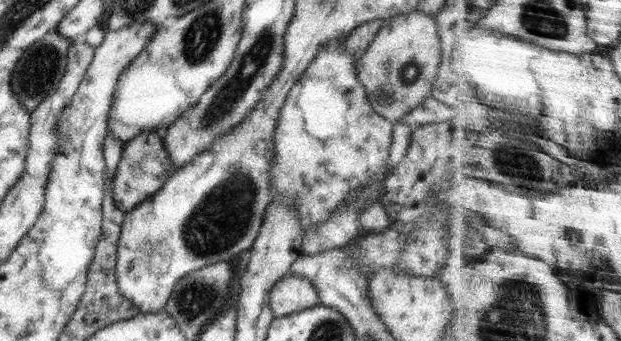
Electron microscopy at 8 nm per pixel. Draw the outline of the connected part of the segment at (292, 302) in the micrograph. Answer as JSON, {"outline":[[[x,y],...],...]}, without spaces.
{"outline":[[[288,274],[270,290],[270,307],[275,317],[292,315],[319,304],[315,287],[309,279]]]}

